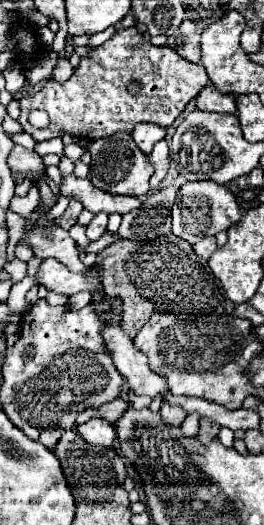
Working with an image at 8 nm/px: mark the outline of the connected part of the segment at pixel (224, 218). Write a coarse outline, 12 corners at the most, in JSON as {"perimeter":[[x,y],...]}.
{"perimeter":[[187,182],[173,234],[197,244],[241,220],[227,186]]}

